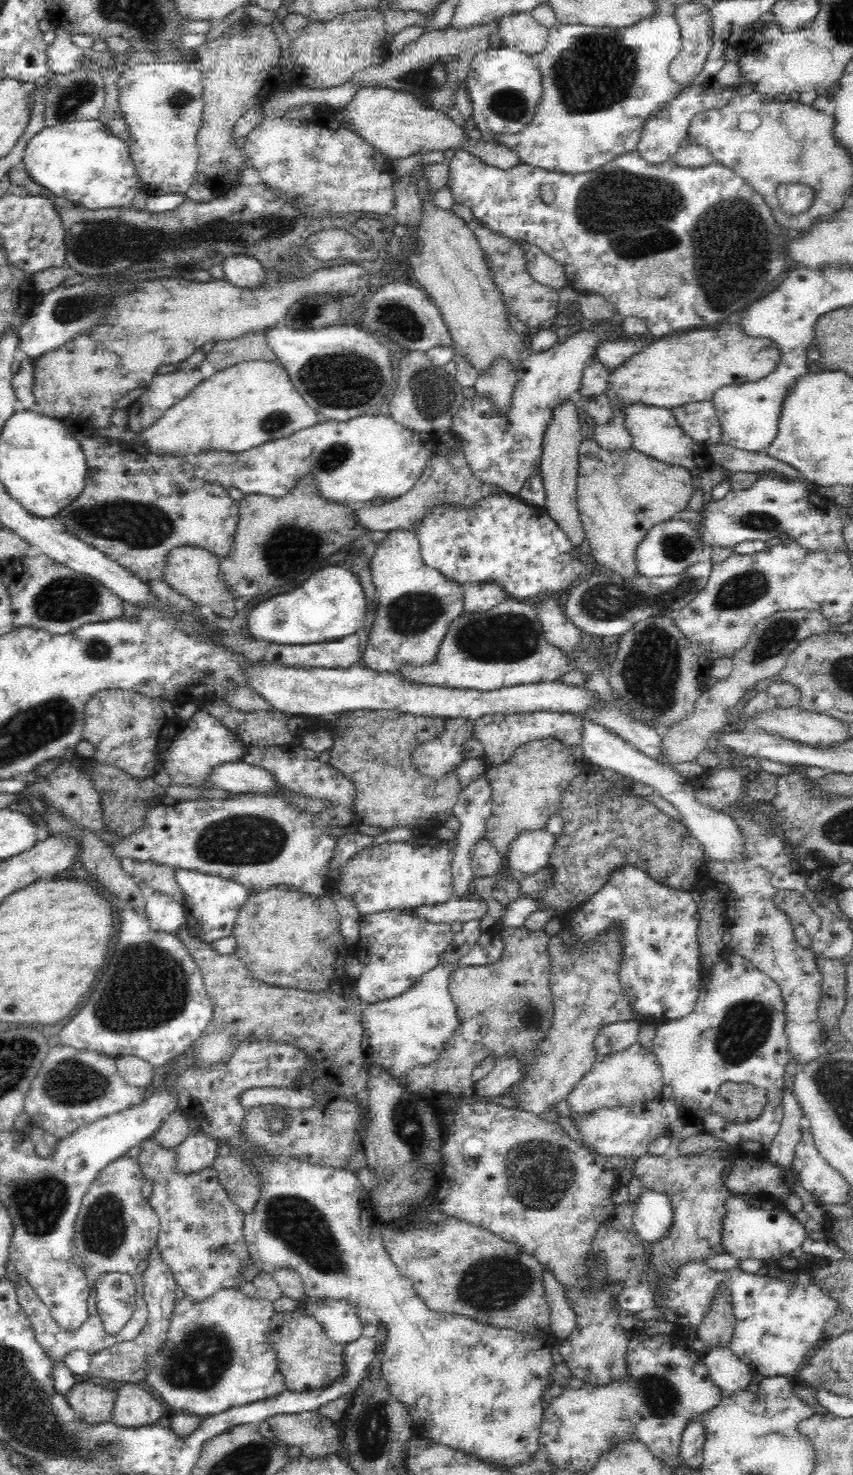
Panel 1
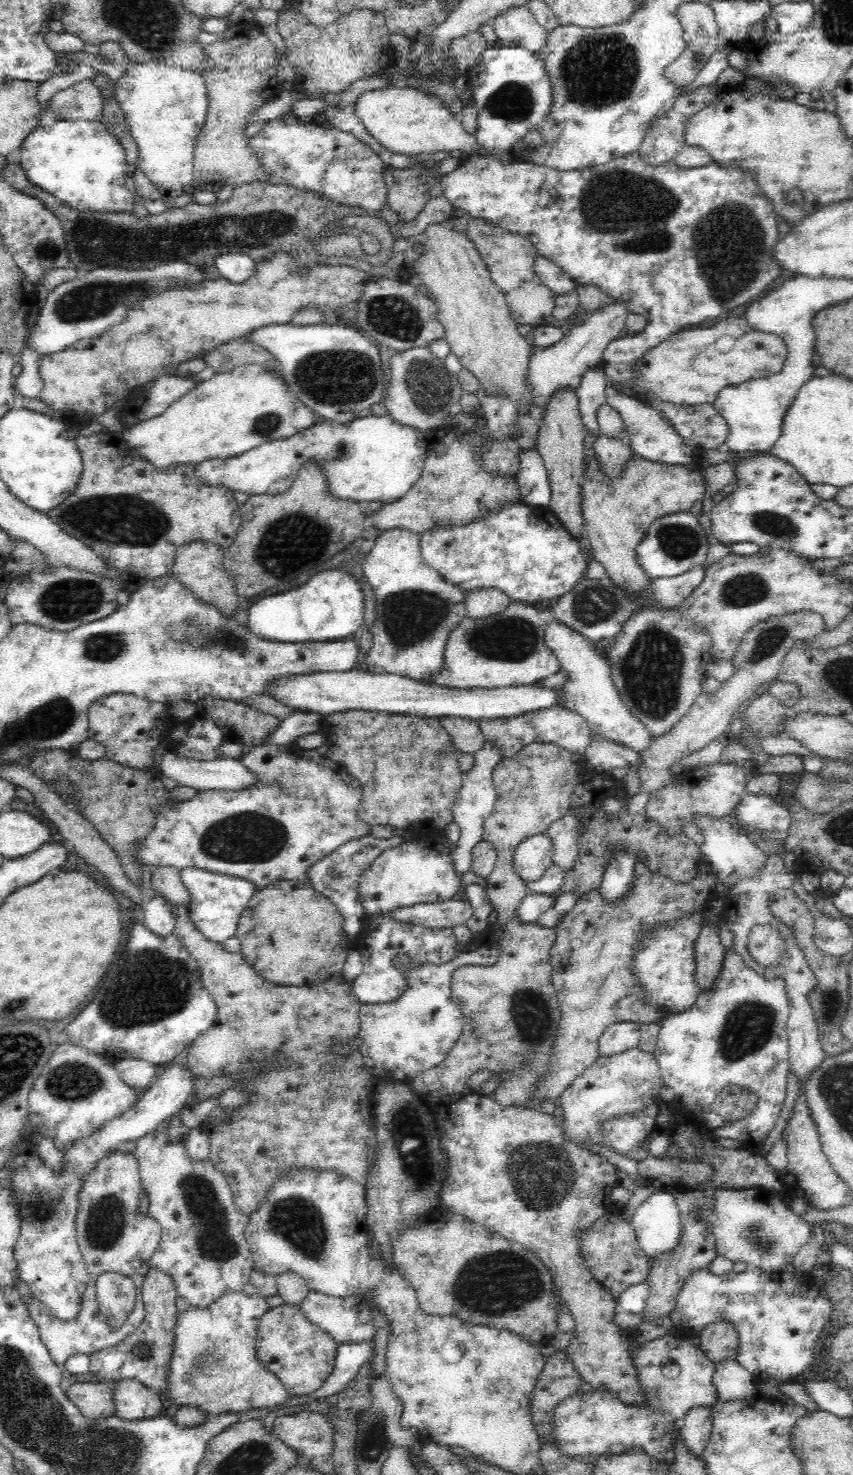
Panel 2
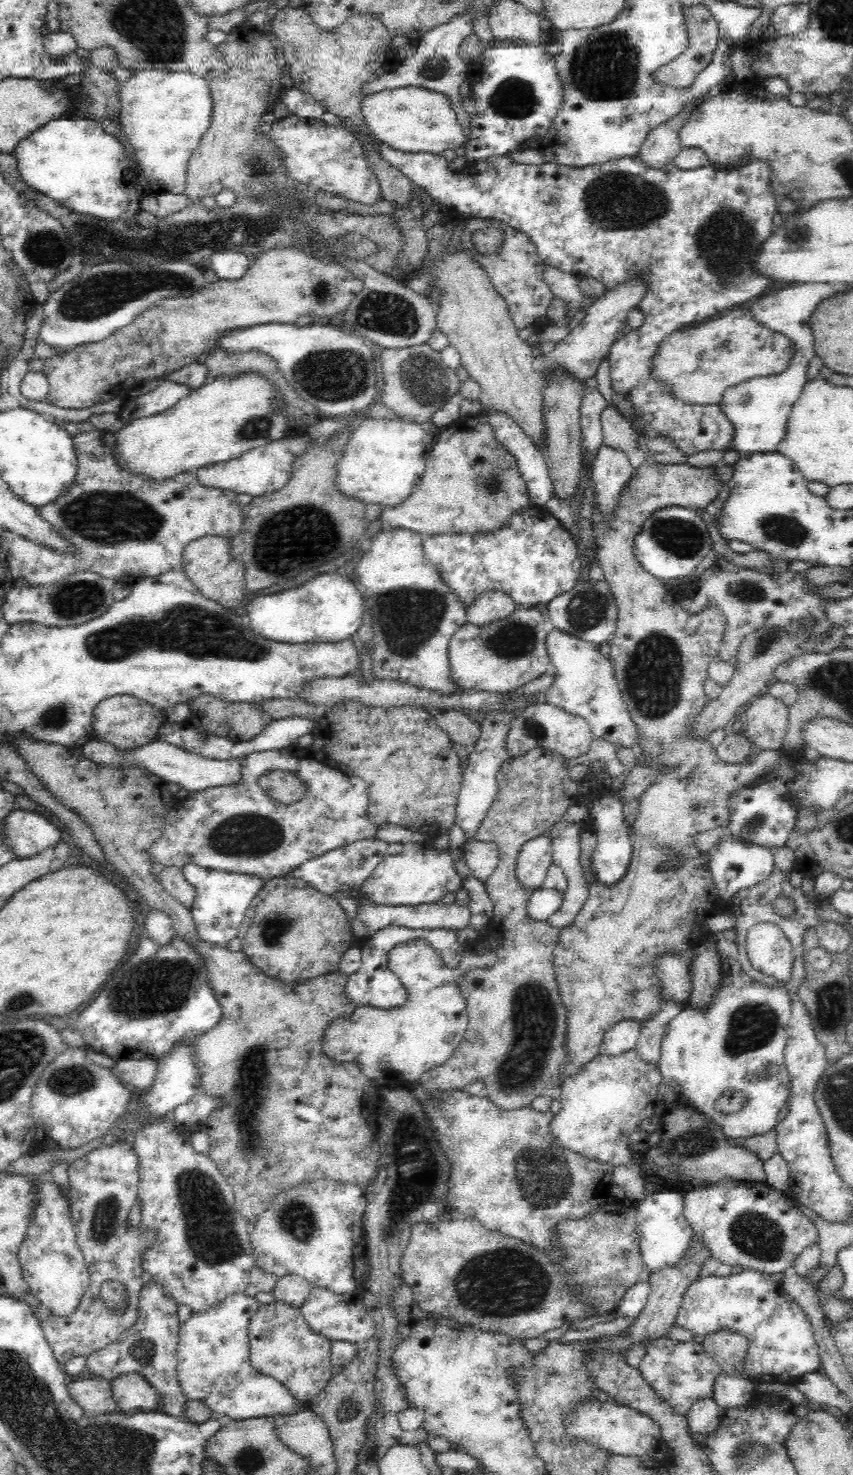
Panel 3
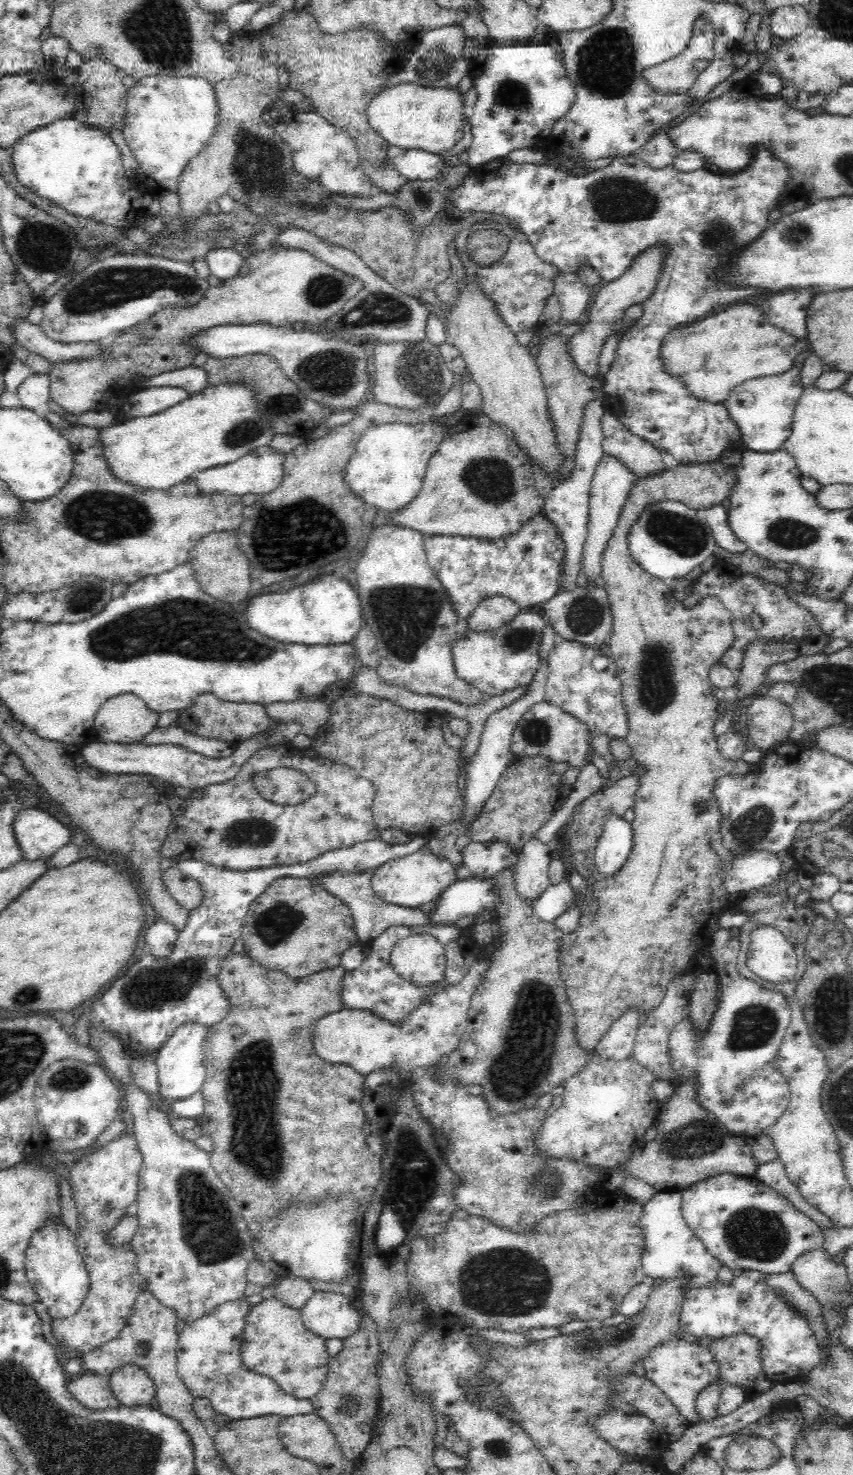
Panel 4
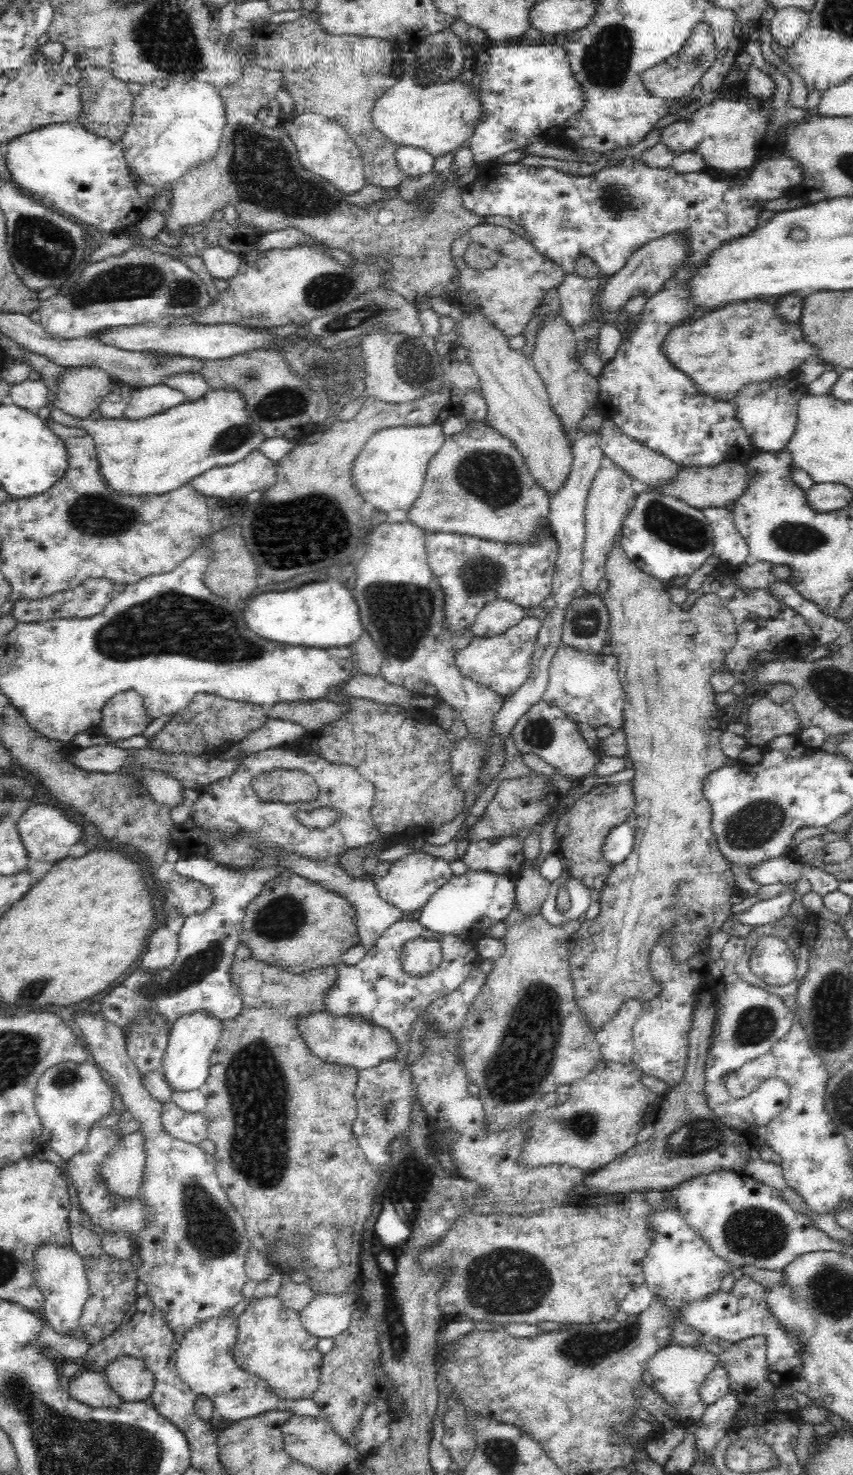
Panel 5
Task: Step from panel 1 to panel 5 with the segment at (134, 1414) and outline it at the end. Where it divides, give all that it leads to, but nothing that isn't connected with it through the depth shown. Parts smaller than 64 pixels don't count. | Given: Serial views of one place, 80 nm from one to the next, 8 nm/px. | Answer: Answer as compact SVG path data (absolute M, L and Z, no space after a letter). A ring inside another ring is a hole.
M116 1357L100 1371L124 1402L142 1402L151 1396L154 1377L137 1358Z

